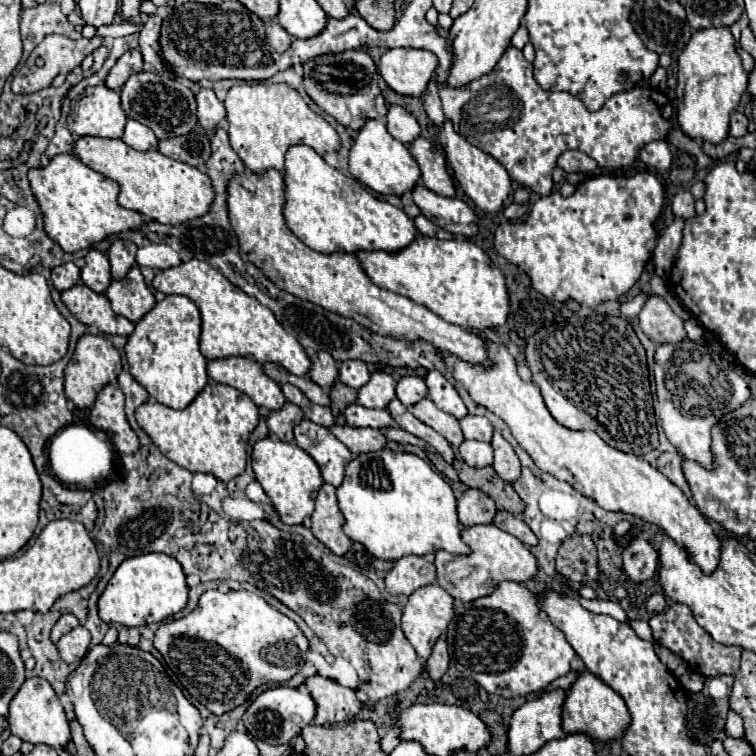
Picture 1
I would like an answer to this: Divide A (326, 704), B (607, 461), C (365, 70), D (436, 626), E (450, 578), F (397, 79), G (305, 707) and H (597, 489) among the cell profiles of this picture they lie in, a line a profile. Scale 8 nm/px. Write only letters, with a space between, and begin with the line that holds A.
A
B H
C
D
E
F
G

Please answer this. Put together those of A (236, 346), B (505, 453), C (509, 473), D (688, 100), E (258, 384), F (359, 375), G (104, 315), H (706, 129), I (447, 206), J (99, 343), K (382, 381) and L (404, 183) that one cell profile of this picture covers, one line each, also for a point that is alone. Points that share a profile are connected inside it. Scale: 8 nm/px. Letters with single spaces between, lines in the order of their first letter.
A
B C
D H
E
F
G
I
J
K
L

